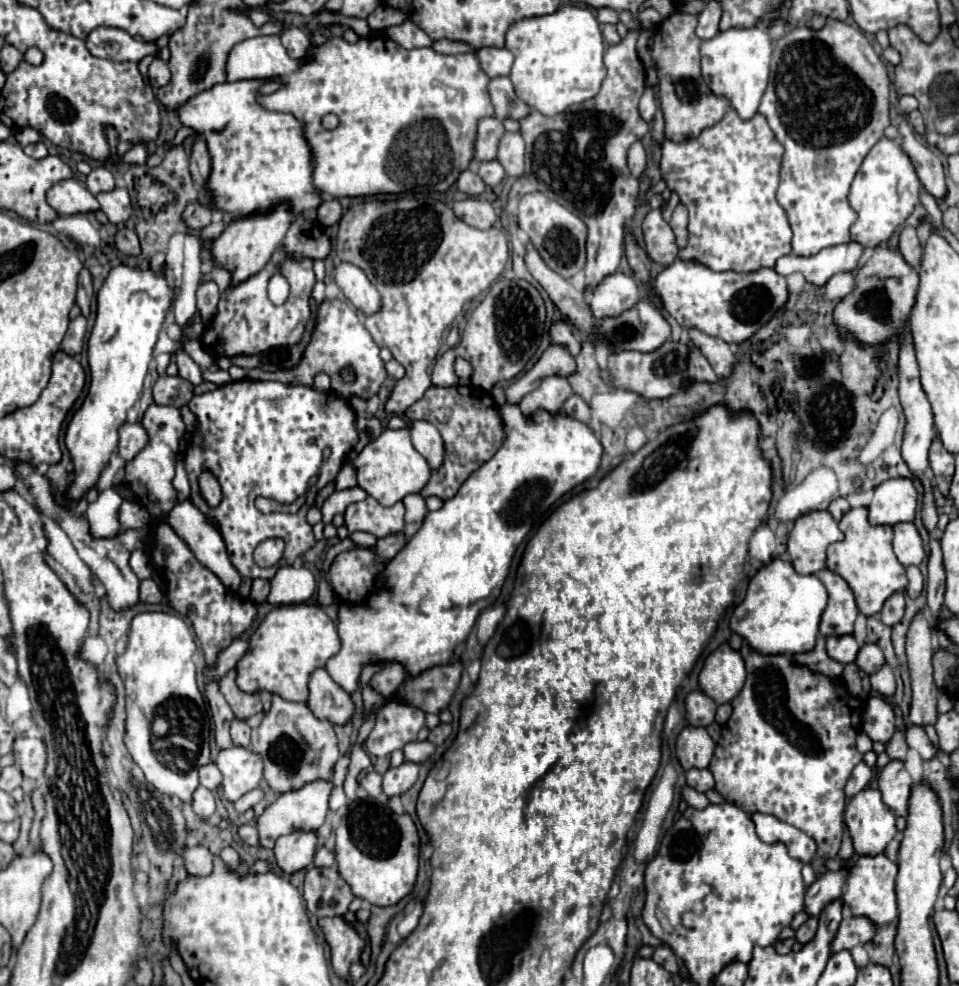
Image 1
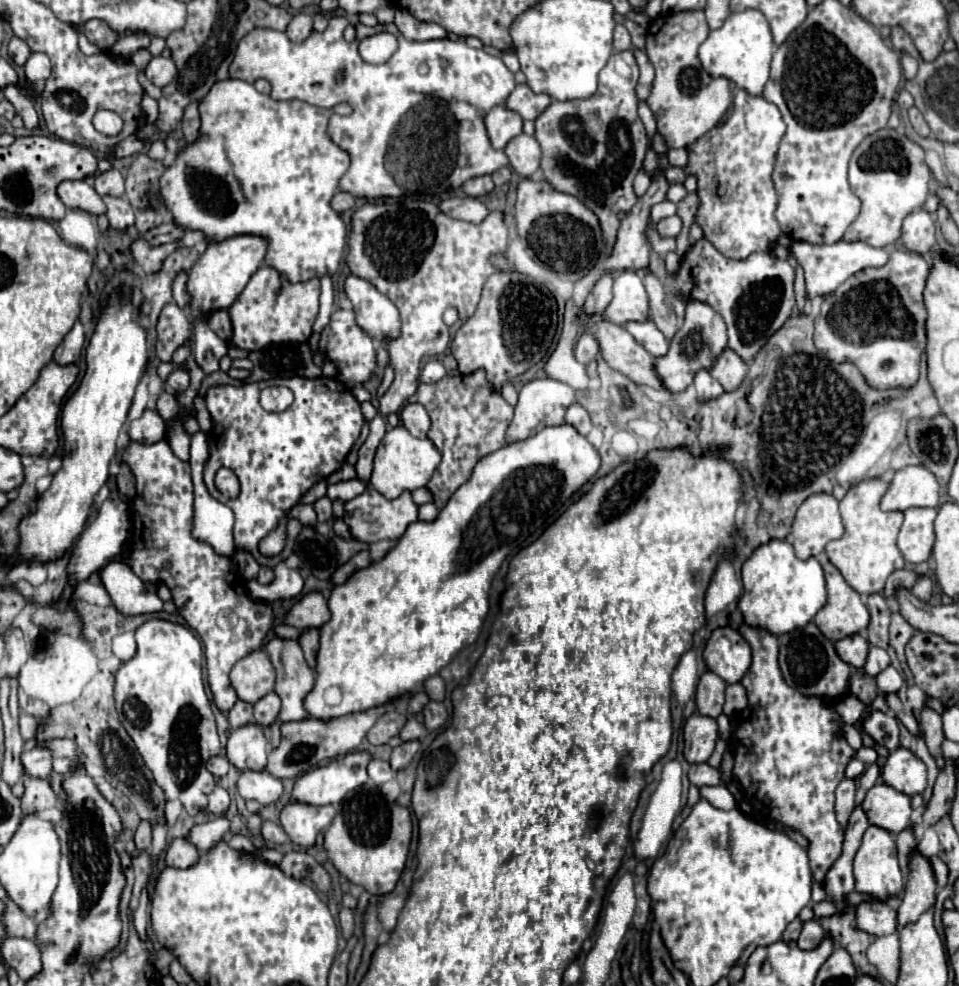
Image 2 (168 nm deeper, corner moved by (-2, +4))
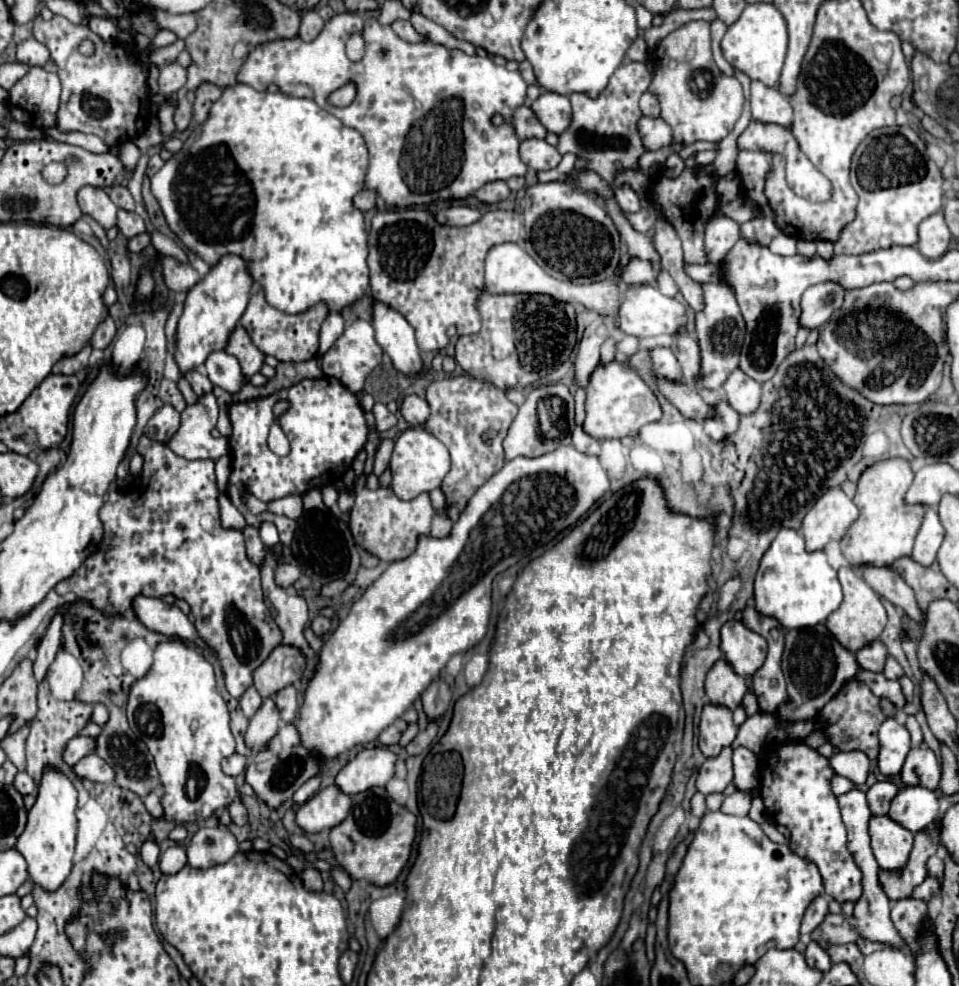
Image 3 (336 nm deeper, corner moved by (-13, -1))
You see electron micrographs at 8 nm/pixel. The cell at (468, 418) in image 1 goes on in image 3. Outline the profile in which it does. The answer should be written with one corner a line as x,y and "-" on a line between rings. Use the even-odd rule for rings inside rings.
469,375
433,381
427,387
427,403
431,407
431,417
425,423
425,429
443,441
451,453
451,471
443,479
441,489
447,499
445,513
451,521
457,521
473,493
503,467
503,439
517,415
517,405
513,405
505,391
497,389
493,383

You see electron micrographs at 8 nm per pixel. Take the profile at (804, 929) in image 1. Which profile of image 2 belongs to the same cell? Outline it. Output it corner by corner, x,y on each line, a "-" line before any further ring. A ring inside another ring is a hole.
808,920
808,922
804,922
804,928
796,942
798,942
800,950
814,950
824,938
826,938
826,932
818,924
818,920

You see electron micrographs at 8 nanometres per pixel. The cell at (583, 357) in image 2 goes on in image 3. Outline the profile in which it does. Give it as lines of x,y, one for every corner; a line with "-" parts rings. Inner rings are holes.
623,337
621,341
617,341
615,349
621,351
621,353
625,353
625,355
631,355
631,353
637,351
637,339
635,337

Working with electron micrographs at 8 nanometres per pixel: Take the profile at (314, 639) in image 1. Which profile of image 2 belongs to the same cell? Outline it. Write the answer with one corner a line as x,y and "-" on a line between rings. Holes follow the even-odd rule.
320,592
304,594
288,612
286,622
290,626
296,626
300,630
306,630
310,626
322,626
330,620
330,610
326,608
326,598

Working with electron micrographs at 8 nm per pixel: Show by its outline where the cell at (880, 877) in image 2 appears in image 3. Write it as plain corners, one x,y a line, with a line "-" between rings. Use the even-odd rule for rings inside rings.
887,815
869,821
871,849
883,871
903,871
913,847
913,833
897,825

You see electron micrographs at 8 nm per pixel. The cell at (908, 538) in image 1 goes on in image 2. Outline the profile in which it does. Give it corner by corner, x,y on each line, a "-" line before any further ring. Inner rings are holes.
908,508
898,536
898,548
908,564
920,564
930,558
934,546
936,508

